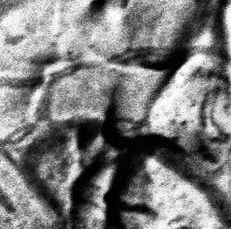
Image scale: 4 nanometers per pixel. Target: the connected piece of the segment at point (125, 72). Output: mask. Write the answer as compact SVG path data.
M121 59L98 63L94 67L78 67L55 78L46 89L47 120L56 125L84 125L80 127L104 127L107 121L147 122L150 103L154 103L169 75L167 68L152 61L155 60Z

